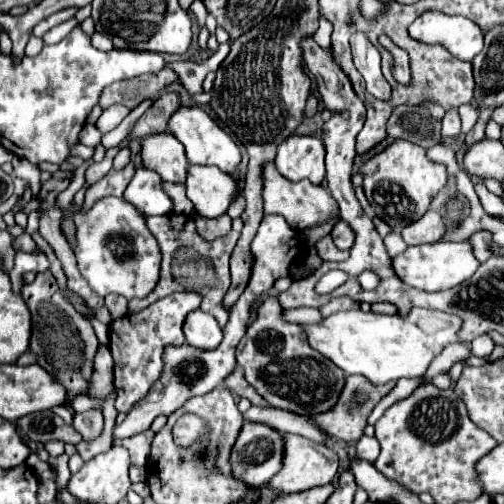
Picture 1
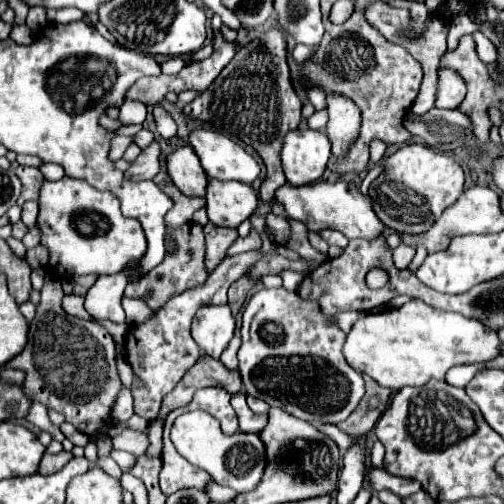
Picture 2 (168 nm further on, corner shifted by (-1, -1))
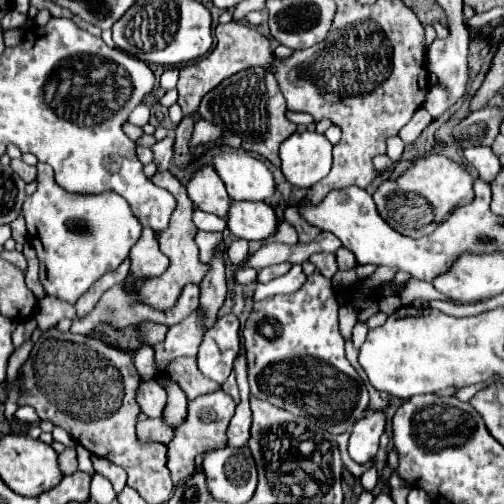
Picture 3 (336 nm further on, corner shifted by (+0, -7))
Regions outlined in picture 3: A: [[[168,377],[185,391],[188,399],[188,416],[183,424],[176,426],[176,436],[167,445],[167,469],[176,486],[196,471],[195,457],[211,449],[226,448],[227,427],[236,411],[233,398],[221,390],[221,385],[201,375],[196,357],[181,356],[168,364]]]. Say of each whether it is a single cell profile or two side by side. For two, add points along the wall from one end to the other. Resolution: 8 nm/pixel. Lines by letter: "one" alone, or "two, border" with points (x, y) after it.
A: two, border (220, 389), (217, 388), (213, 391), (197, 395), (188, 401)

